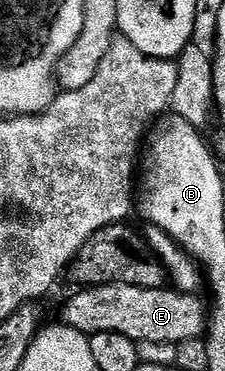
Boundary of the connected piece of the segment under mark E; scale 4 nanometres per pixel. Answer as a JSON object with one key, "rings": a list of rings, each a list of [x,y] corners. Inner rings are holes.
{"rings":[[[100,284],[97,286],[86,286],[75,296],[70,296],[66,300],[66,305],[62,308],[62,316],[60,316],[61,323],[66,324],[72,330],[80,330],[86,336],[95,336],[96,334],[124,334],[124,338],[132,338],[135,342],[156,342],[157,344],[172,344],[175,346],[183,346],[189,340],[194,340],[203,335],[208,328],[208,304],[205,299],[201,300],[201,295],[193,292],[175,292],[173,287],[167,286],[165,288],[141,288],[140,286],[128,286],[127,284]]]}

